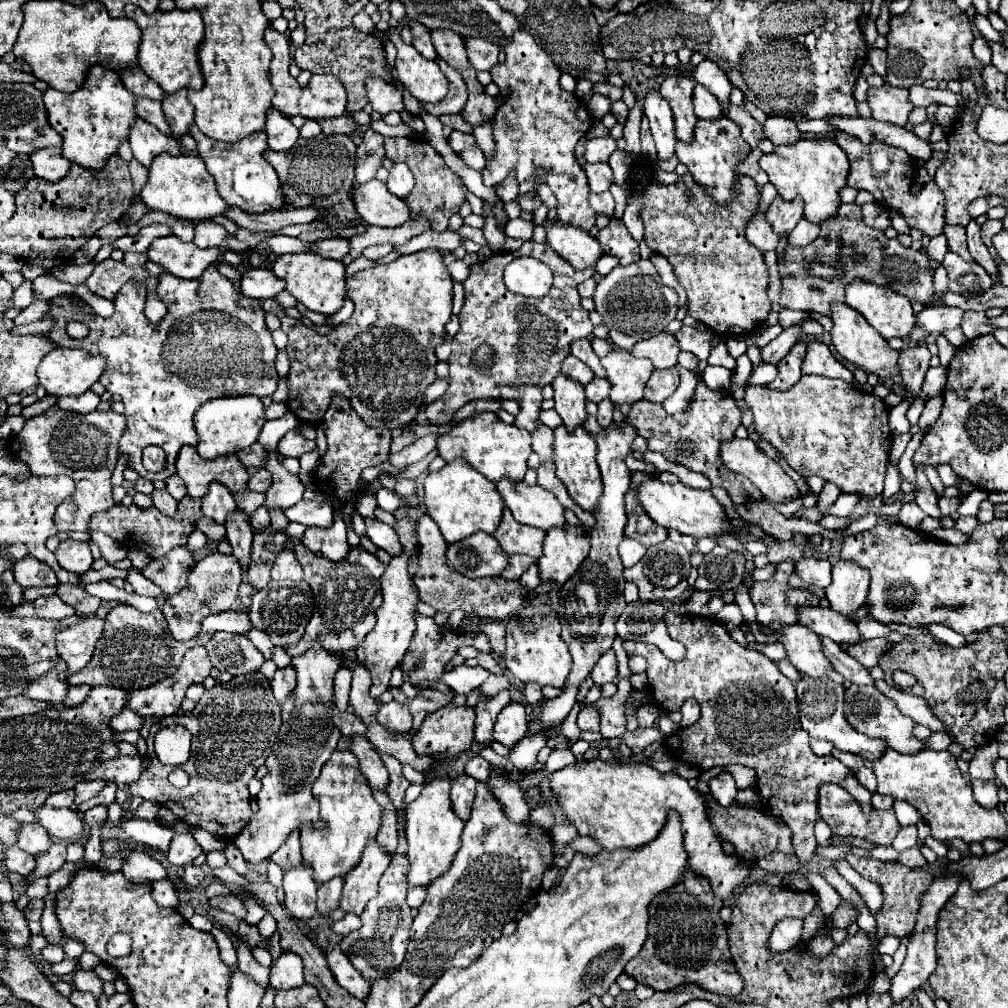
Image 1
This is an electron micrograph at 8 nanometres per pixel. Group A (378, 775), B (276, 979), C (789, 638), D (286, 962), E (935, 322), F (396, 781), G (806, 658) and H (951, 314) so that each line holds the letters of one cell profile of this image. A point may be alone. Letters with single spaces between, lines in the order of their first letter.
A
B D
C G
E H
F

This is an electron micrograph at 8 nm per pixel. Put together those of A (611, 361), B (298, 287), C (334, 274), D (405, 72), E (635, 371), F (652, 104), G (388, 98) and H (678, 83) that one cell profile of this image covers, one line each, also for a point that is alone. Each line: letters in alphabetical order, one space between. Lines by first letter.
A E
B C
D
F
G
H

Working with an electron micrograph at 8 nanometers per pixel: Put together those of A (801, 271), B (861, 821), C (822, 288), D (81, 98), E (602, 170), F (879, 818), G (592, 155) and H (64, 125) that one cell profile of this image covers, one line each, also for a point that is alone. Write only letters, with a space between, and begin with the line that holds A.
A C
B F
D H
E
G

